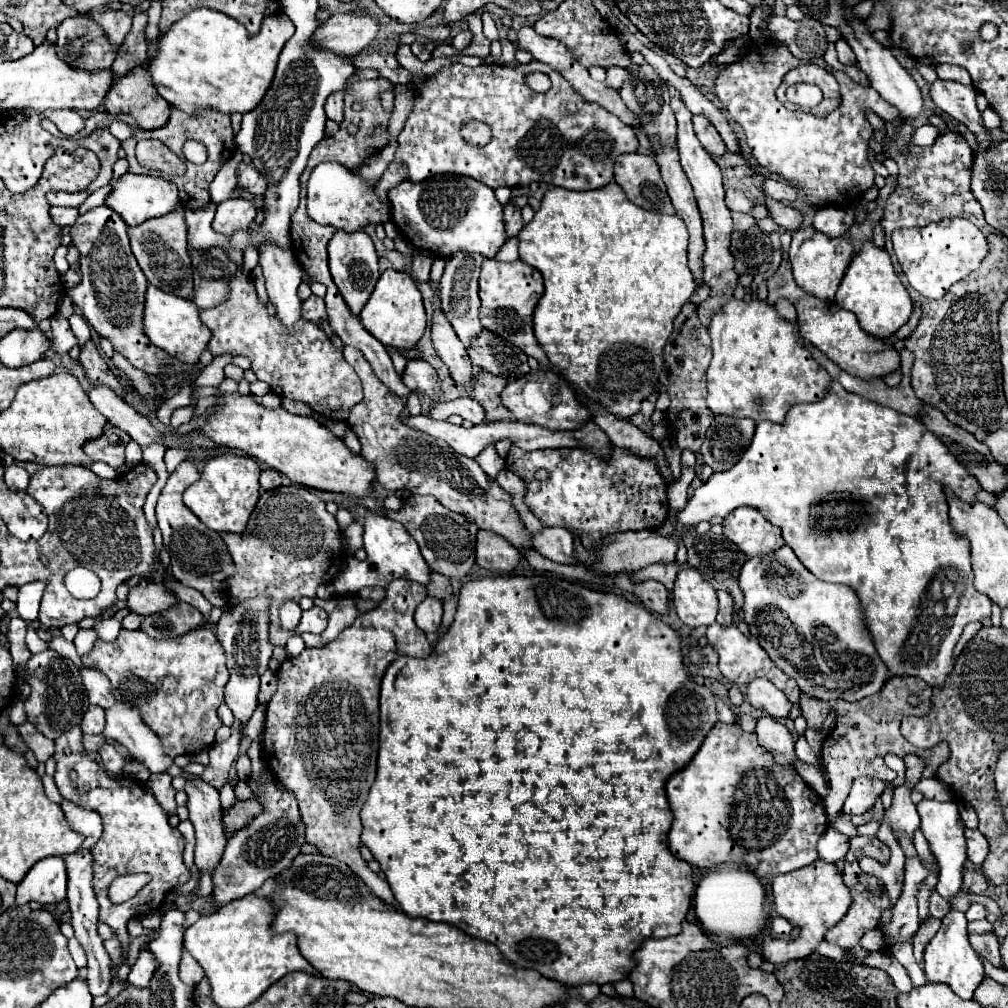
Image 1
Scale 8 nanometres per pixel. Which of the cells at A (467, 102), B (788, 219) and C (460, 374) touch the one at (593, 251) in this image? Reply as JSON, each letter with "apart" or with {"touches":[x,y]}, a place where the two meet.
{"A":{"touches":[581,190]},"B":"apart","C":"apart"}

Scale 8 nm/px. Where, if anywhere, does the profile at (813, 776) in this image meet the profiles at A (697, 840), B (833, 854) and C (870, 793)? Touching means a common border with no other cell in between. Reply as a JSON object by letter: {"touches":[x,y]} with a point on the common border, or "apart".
{"A":{"touches":[806,783]},"B":"apart","C":"apart"}

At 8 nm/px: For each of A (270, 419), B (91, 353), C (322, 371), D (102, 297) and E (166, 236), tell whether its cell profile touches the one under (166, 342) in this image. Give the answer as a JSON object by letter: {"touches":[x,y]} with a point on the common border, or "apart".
{"A":"apart","B":"apart","C":{"touches":[207,327]},"D":{"touches":[144,331]},"E":{"touches":[169,292]}}

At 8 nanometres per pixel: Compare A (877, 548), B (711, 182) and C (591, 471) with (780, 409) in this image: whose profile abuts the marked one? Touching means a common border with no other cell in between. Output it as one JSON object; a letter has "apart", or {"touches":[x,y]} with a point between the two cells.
{"A":{"touches":[795,404]},"B":{"touches":[718,311]},"C":"apart"}

